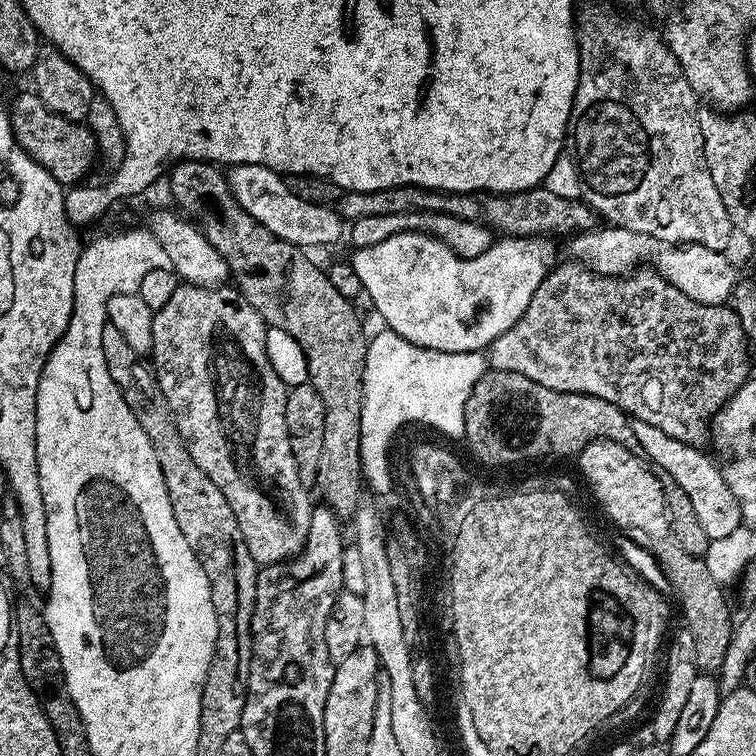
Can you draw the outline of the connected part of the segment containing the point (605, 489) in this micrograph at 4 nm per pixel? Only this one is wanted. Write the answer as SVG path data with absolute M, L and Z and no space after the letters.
M589 440L587 446L578 454L580 472L584 475L584 480L588 483L593 498L600 503L601 510L618 527L625 528L634 539L641 540L648 547L649 554L660 563L660 568L664 571L669 586L676 588L677 594L680 595L680 608L684 611L683 623L694 634L694 658L697 669L704 674L719 673L722 658L726 658L726 650L732 641L734 627L734 616L732 620L732 612L728 609L728 600L724 597L725 589L714 578L714 574L710 574L707 563L701 557L686 554L686 550L682 550L678 538L674 538L672 533L668 501L664 499L665 481L635 451L632 453L628 448L631 447L619 440Z

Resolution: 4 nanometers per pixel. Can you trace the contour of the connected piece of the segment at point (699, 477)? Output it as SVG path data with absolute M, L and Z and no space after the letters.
M633 419L632 429L635 443L640 444L639 451L675 487L686 490L686 495L690 497L690 502L694 505L694 514L698 514L698 523L702 526L702 530L706 530L709 541L726 538L726 534L734 534L734 530L738 530L742 526L740 503L738 498L734 498L719 463L712 464L711 458L706 453L699 452L701 449L697 445L687 444L678 438L670 438L670 434L662 434L662 430L658 430L658 426L650 426L646 422Z

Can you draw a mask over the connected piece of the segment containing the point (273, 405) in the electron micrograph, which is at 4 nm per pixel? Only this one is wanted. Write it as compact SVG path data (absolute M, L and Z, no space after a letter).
M181 283L166 306L155 309L154 346L150 367L158 386L170 406L170 414L190 450L190 458L198 462L202 474L222 490L234 518L242 530L246 550L257 565L282 564L304 548L308 533L314 528L314 503L308 497L309 485L298 478L298 466L290 450L290 434L286 430L286 398L288 388L274 374L270 358L266 358L266 334L269 327L262 314L232 286L203 288Z

